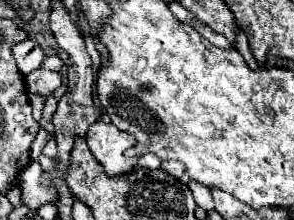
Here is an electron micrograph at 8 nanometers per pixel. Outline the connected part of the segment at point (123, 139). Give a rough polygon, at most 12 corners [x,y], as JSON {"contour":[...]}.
{"contour":[[97,120],[85,136],[109,176],[133,170],[135,138]]}

